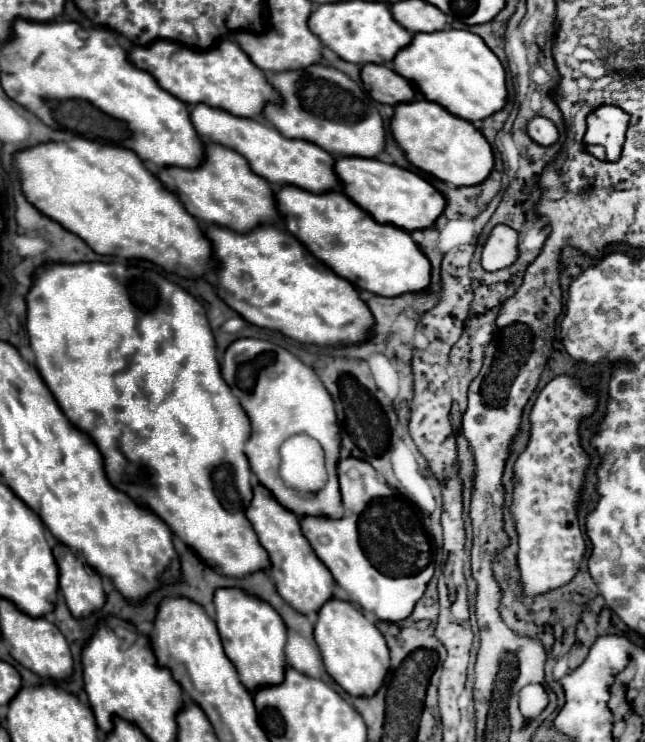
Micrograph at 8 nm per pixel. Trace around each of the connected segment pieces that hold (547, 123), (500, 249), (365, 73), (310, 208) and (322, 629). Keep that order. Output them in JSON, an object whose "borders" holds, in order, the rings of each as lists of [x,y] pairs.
{"borders":[[[[543,116],[533,118],[533,120],[529,122],[527,130],[529,130],[529,136],[531,136],[537,144],[541,144],[541,146],[551,146],[551,144],[555,144],[555,142],[559,140],[559,130],[557,130],[557,126],[555,126],[549,118],[543,118]]],[[[497,226],[493,228],[491,236],[487,238],[487,244],[483,246],[481,264],[485,270],[501,270],[511,266],[519,256],[519,234],[517,230],[509,226]]],[[[365,64],[361,70],[361,80],[365,90],[373,96],[373,100],[381,104],[397,106],[415,98],[413,84],[387,66]]],[[[283,186],[275,200],[287,230],[297,236],[313,256],[353,286],[389,298],[409,292],[419,294],[429,288],[431,262],[415,244],[411,234],[389,224],[377,224],[347,194],[337,190],[313,194],[301,188]]],[[[329,600],[317,614],[315,642],[321,650],[323,664],[329,676],[351,696],[373,696],[389,672],[389,648],[377,626],[353,604]]]]}

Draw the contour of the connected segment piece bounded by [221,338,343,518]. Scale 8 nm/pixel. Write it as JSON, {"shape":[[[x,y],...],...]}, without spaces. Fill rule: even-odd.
{"shape":[[[241,338],[233,342],[223,358],[221,374],[229,384],[231,392],[239,398],[245,414],[251,420],[251,438],[247,440],[245,454],[249,458],[251,470],[257,476],[259,484],[263,484],[277,502],[297,514],[299,518],[307,516],[321,516],[321,518],[341,518],[343,516],[343,502],[339,492],[337,480],[337,462],[339,462],[339,448],[341,448],[341,430],[337,424],[337,414],[329,392],[313,368],[305,366],[297,356],[289,350],[257,338]],[[305,432],[319,440],[325,450],[329,484],[325,490],[317,492],[313,498],[303,498],[295,490],[283,486],[279,478],[279,446],[285,438]]]}

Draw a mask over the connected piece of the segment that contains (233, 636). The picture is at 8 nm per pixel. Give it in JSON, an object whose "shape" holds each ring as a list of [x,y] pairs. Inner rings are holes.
{"shape":[[[219,588],[215,592],[215,610],[215,622],[223,640],[225,654],[237,668],[243,686],[249,692],[257,692],[261,688],[281,684],[287,670],[283,652],[287,642],[287,628],[275,608],[239,588]]]}

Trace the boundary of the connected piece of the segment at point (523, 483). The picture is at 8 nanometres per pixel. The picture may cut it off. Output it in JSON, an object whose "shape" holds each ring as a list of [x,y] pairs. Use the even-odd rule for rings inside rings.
{"shape":[[[561,374],[553,378],[537,396],[531,410],[531,440],[525,452],[515,462],[515,496],[513,496],[513,514],[515,526],[519,534],[519,568],[521,568],[521,584],[523,594],[537,596],[545,594],[553,588],[565,586],[579,570],[579,564],[585,554],[585,538],[579,526],[577,508],[581,502],[581,488],[585,484],[585,470],[591,462],[591,456],[581,448],[579,424],[589,418],[599,404],[599,396],[593,390],[585,390],[575,376]]]}

